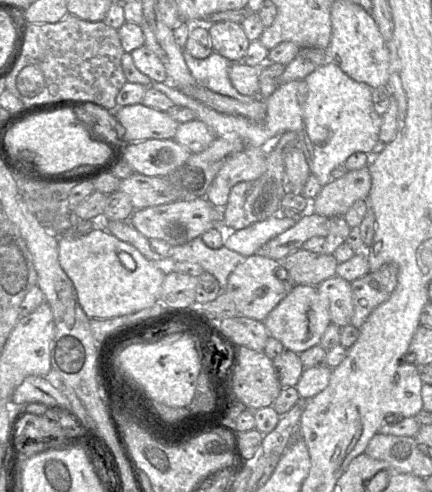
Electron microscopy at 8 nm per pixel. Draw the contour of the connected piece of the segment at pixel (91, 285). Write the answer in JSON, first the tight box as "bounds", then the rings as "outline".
{"bounds":[59,228,167,319],"outline":[[[102,228],[82,236],[59,236],[59,262],[73,282],[78,301],[90,319],[107,319],[131,314],[160,301],[160,288],[167,267],[147,259],[131,244]]]}

